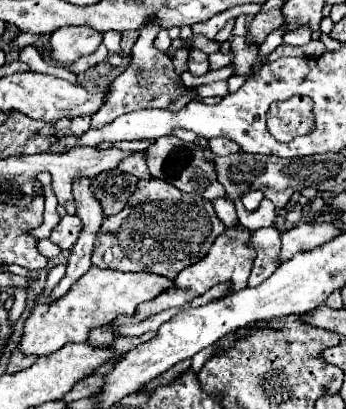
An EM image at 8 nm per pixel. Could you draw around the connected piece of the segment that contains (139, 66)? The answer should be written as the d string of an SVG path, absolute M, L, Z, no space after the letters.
M156 20L144 24L144 28L140 30L140 36L132 48L132 58L130 58L128 68L112 82L110 92L106 94L106 102L92 116L92 128L100 128L100 126L112 122L114 118L118 118L126 112L132 112L132 110L168 108L170 102L176 102L178 98L182 98L188 92L188 88L182 84L180 76L174 70L172 58L154 46L154 38L160 32L160 28L162 26Z

